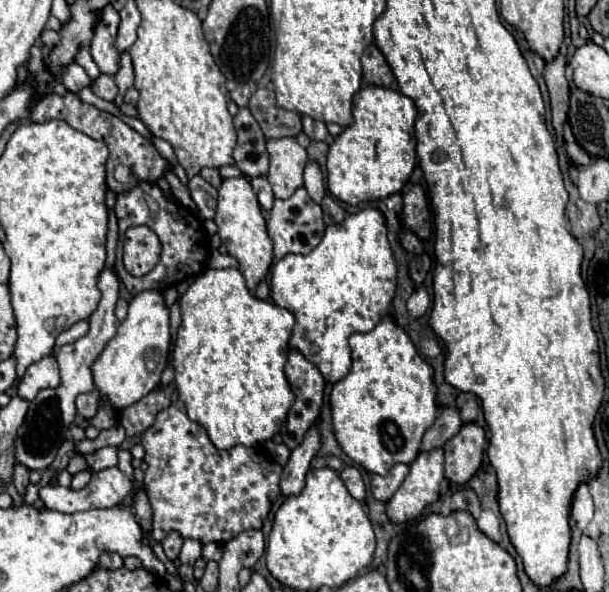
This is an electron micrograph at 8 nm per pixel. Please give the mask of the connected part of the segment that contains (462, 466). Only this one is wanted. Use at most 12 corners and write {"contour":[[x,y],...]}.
{"contour":[[464,423],[444,445],[446,479],[464,485],[480,467],[486,433]]}

